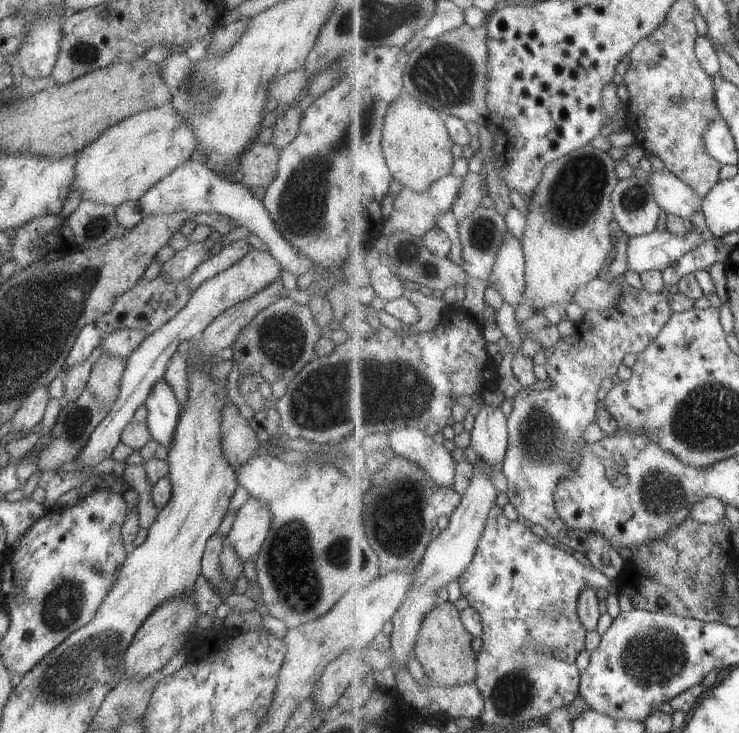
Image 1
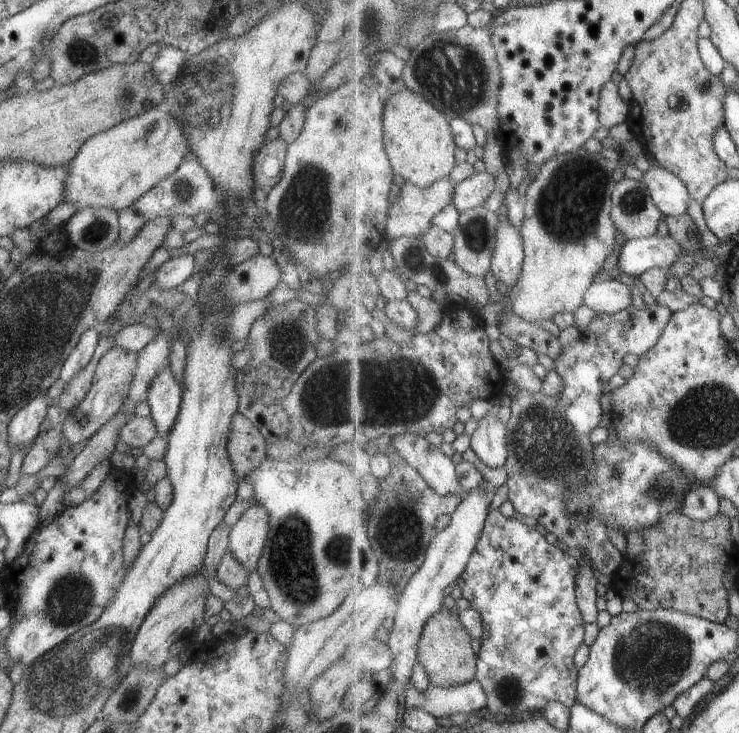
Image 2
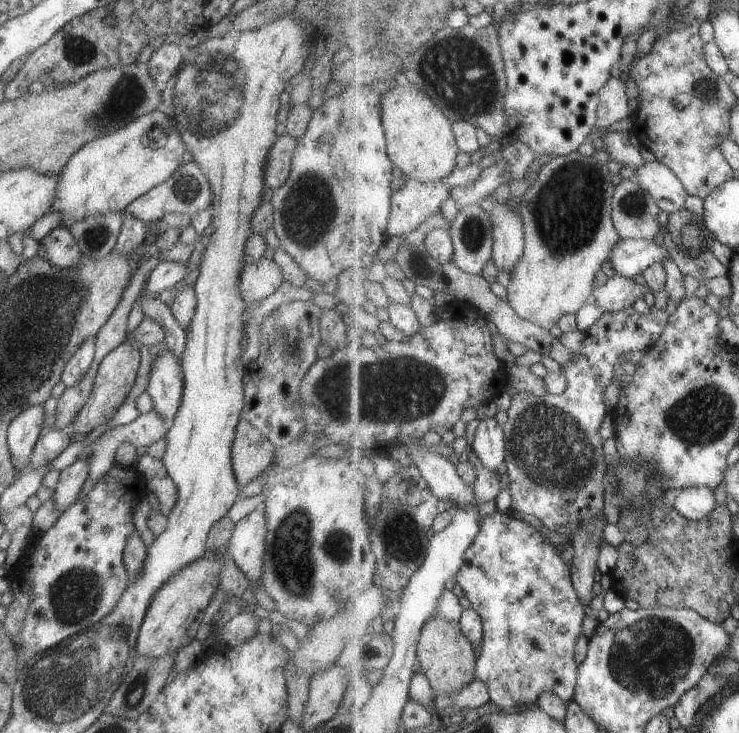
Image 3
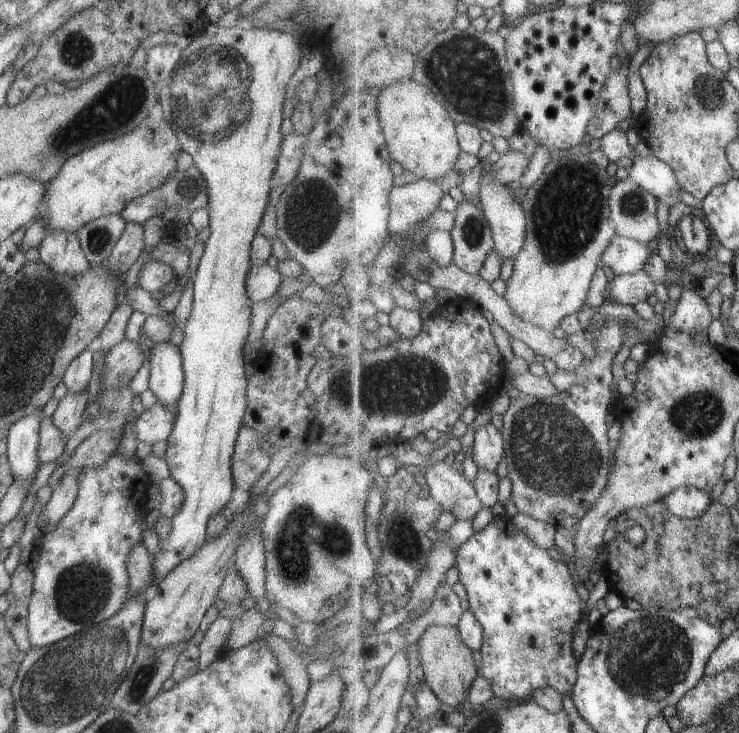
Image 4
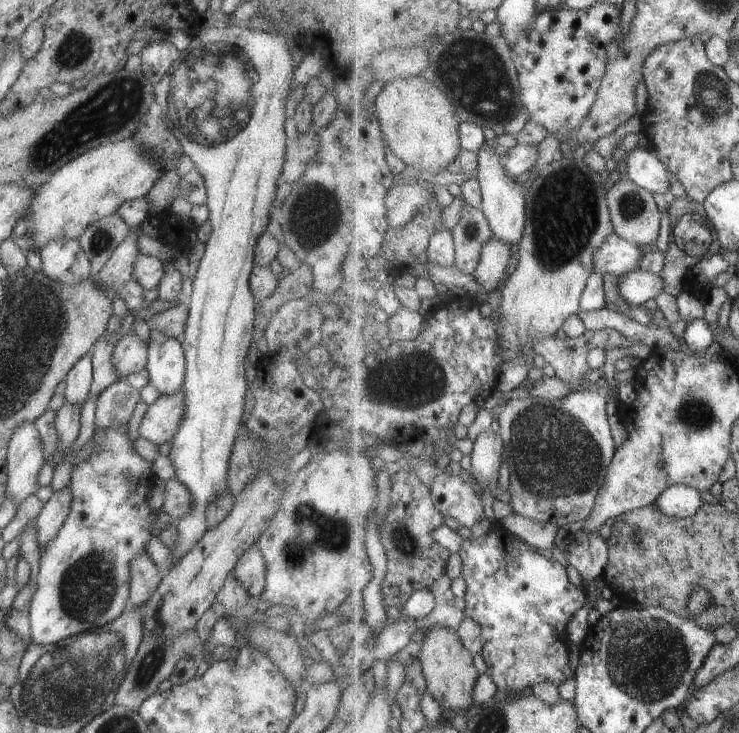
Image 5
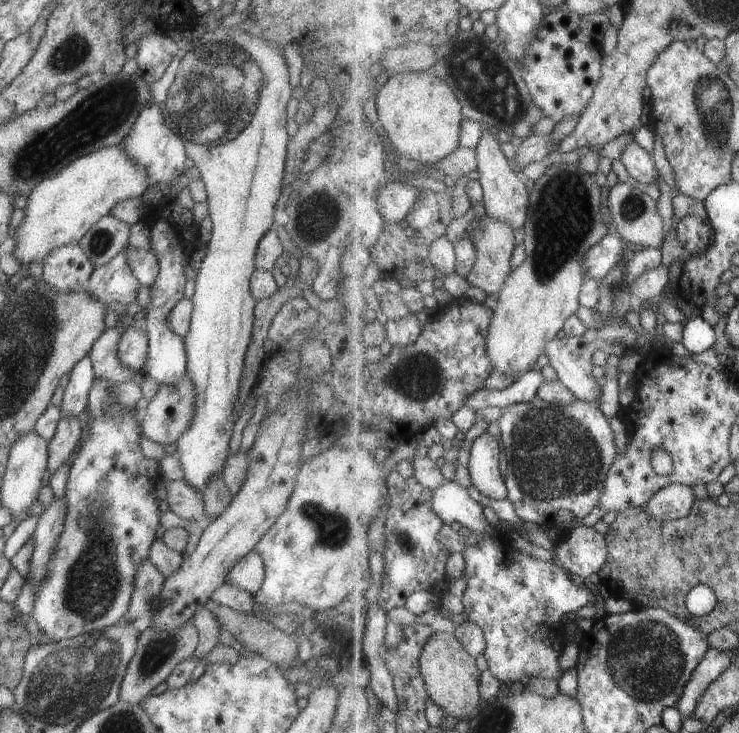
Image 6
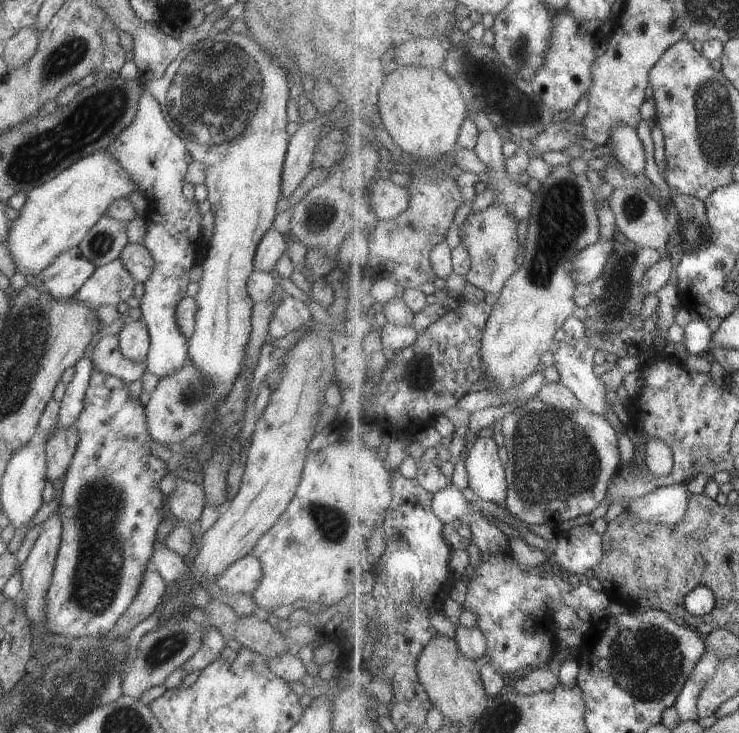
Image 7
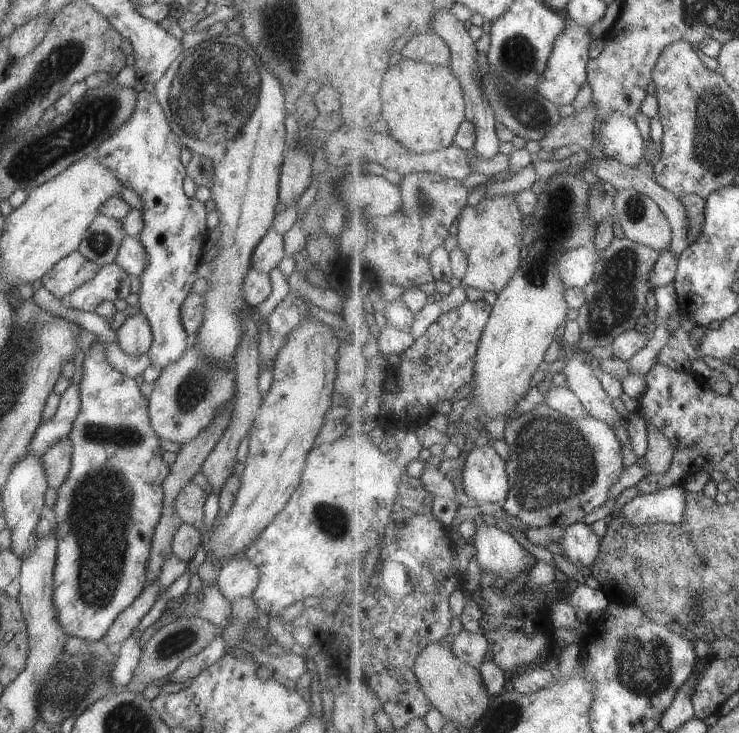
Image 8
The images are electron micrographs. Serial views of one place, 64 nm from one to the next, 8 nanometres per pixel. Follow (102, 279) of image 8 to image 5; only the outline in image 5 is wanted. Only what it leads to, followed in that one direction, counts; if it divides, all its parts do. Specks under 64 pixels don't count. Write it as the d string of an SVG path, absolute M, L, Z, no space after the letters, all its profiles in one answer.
M130 227L129 234L117 245L107 262L91 276L92 283L110 300L121 298L127 304L129 310L138 312L142 308L146 308L149 303L143 304L143 287L136 281L133 276L132 264L135 255L138 252L138 244L135 241L135 233L139 231L137 227Z

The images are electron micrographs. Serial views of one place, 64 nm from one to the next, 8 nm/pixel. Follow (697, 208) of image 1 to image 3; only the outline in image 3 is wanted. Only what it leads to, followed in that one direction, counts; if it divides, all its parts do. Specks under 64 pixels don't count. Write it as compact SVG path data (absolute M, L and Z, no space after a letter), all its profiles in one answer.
M657 160L646 162L636 169L633 180L648 190L658 202L658 208L667 214L683 208L688 192L670 166Z

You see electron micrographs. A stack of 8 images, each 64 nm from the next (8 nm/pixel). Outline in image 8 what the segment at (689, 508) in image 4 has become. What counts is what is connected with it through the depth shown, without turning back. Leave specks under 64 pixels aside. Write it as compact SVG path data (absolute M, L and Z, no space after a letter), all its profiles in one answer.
M683 485L660 490L656 493L641 493L625 503L617 518L622 519L625 525L654 525L655 523L681 523L684 520L686 509L686 490Z

